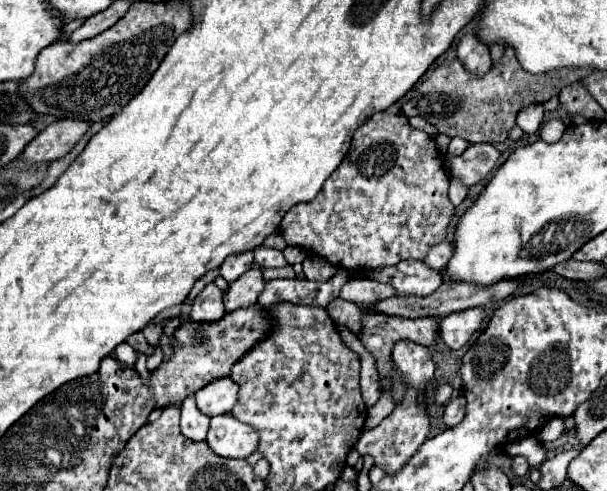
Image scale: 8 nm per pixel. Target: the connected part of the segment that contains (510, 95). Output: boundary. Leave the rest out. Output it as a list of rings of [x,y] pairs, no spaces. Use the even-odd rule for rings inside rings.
[[[505,48],[505,56],[497,66],[493,66],[483,78],[473,78],[465,72],[463,64],[443,62],[439,64],[419,86],[419,92],[401,106],[401,114],[407,118],[421,116],[433,124],[439,134],[449,138],[459,136],[467,142],[505,142],[507,132],[517,126],[517,112],[531,104],[543,104],[549,98],[557,96],[565,86],[571,86],[579,78],[587,76],[591,70],[557,70],[543,76],[531,76],[519,66],[515,52]]]

